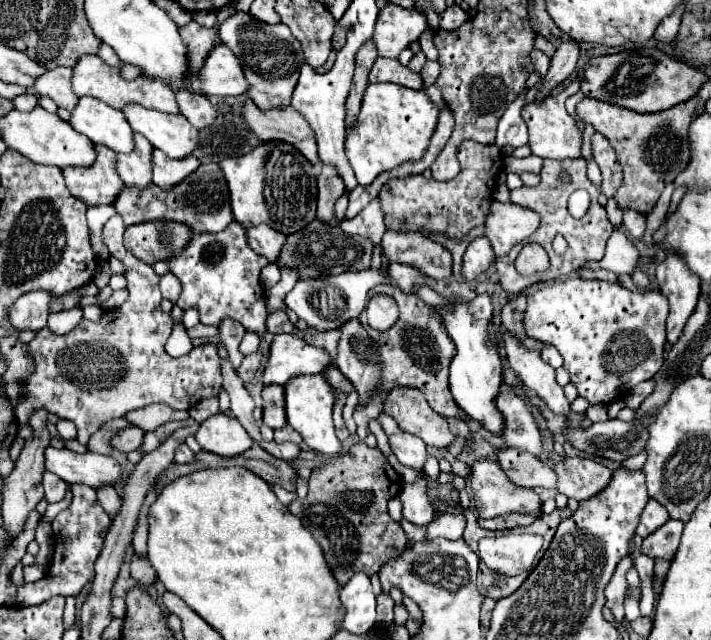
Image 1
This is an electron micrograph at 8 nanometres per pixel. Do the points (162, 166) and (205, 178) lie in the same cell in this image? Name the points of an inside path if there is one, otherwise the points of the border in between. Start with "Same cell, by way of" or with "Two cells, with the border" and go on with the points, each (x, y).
Two cells, with the border (154, 183), (162, 189), (173, 189), (175, 186), (178, 186), (178, 183), (184, 182), (192, 173), (196, 173), (202, 163)

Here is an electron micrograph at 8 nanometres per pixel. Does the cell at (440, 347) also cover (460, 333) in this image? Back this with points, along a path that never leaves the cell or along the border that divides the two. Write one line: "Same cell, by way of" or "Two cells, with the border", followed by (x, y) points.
Two cells, with the border (439, 315), (442, 318), (443, 324), (445, 324), (446, 333), (449, 333), (450, 341), (453, 341), (456, 346), (454, 358), (450, 361), (450, 373)

